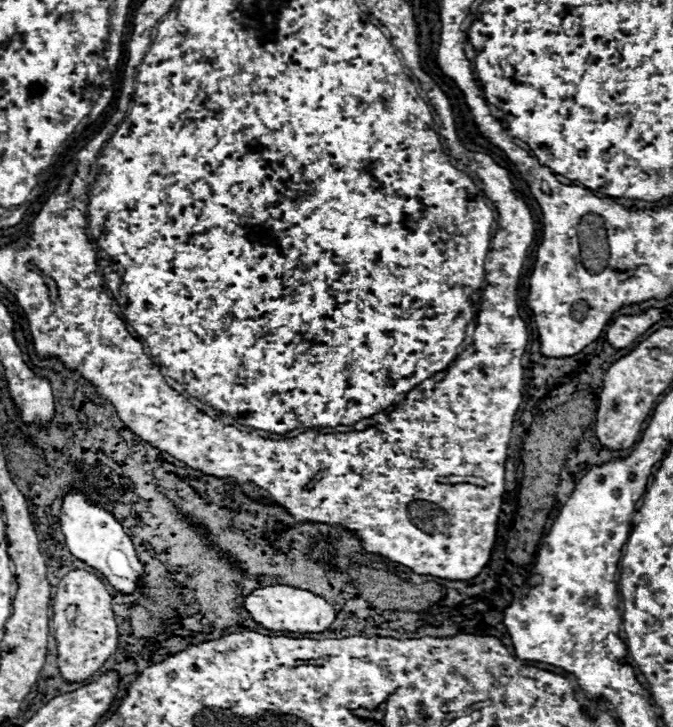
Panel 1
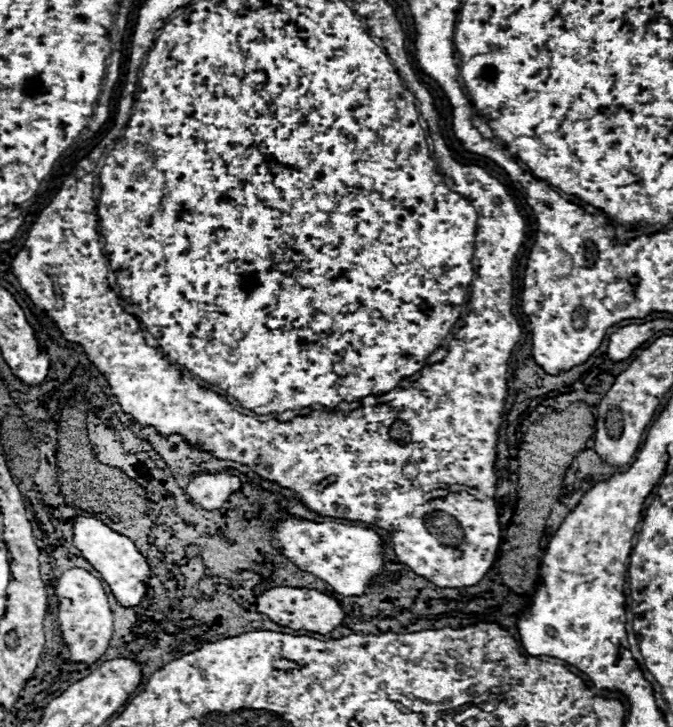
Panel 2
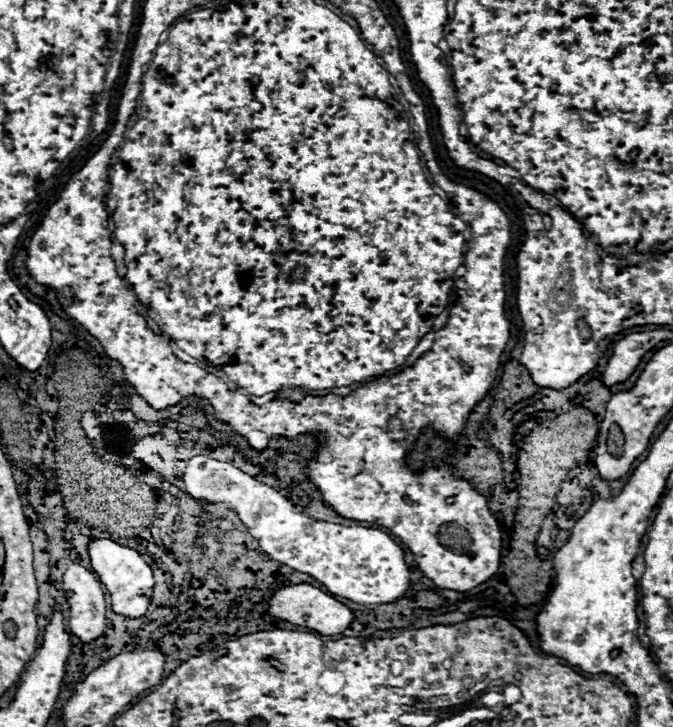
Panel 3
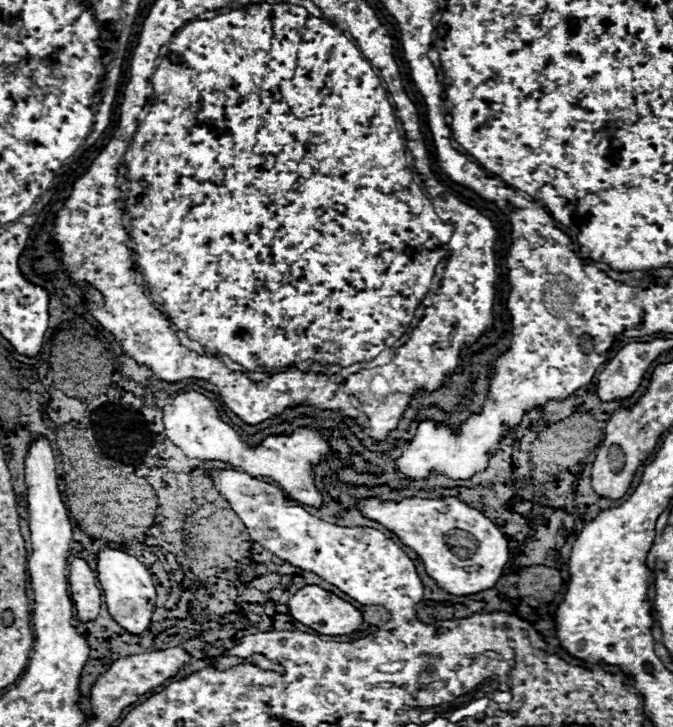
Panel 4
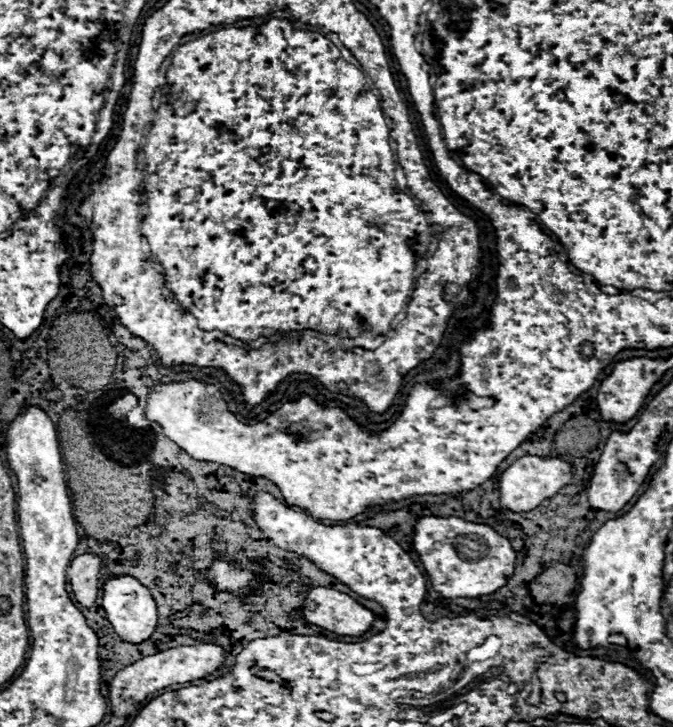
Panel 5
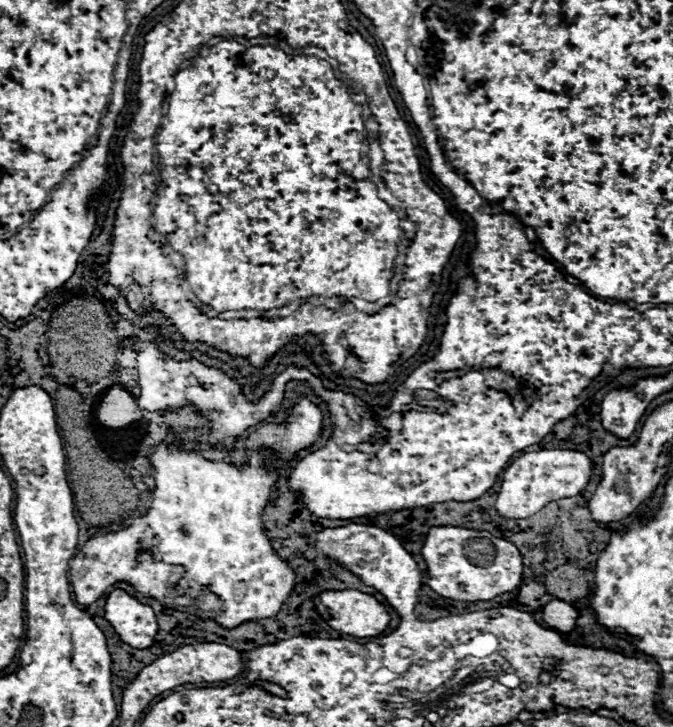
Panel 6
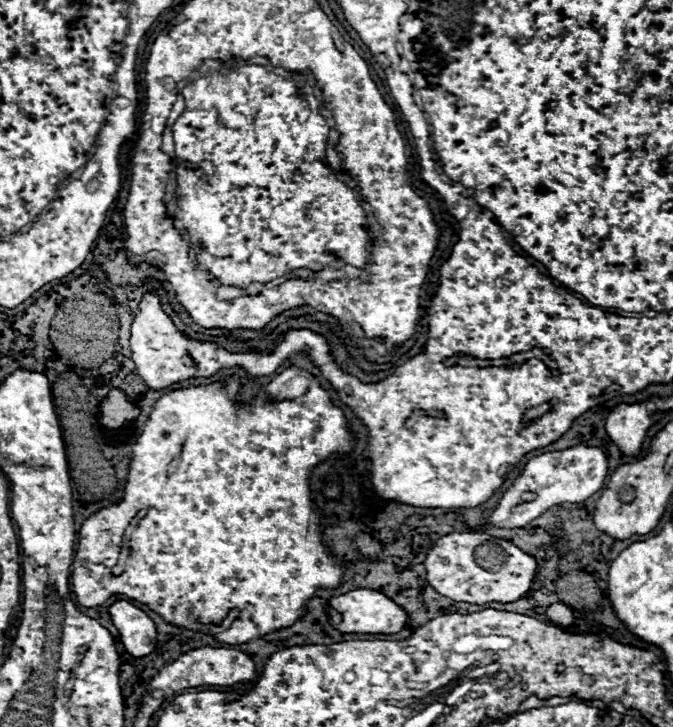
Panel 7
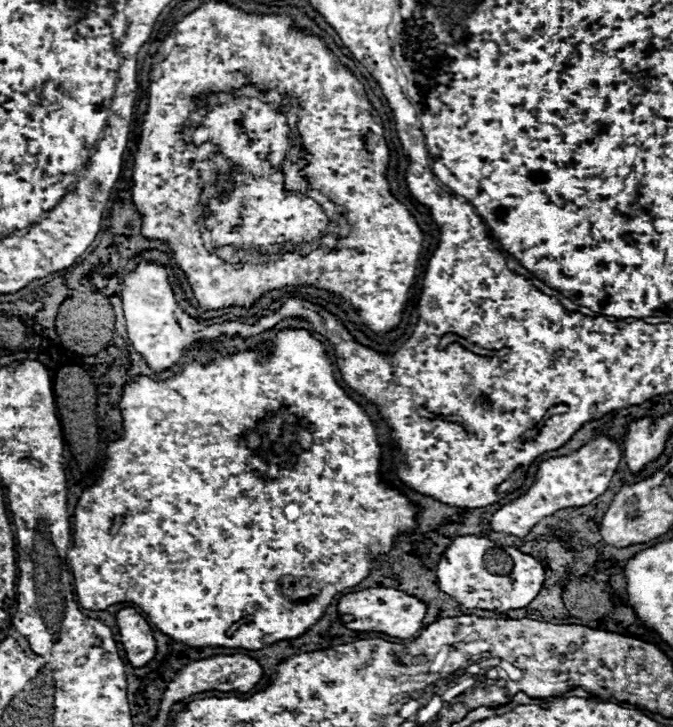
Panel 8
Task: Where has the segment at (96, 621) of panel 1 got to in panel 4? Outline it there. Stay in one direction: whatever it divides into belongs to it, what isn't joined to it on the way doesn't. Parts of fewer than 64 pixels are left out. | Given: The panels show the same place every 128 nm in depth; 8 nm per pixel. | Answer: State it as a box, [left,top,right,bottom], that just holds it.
[68,558,102,624]

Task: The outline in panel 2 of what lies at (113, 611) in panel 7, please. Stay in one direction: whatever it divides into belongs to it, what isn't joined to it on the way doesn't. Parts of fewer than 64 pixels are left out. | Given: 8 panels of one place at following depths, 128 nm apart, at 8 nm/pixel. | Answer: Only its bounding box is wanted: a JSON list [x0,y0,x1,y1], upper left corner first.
[72,516,150,606]

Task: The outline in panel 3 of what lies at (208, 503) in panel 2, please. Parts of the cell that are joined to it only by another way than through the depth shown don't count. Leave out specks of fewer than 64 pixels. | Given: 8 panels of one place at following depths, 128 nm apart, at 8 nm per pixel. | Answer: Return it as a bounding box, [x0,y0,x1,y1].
[184,456,410,604]

